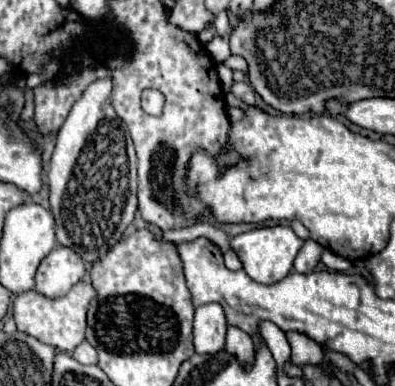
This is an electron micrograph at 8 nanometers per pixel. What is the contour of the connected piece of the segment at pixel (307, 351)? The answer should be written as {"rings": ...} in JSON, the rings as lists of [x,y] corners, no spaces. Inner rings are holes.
{"rings":[[[287,331],[287,335],[289,335],[293,363],[297,365],[321,365],[323,363],[323,351],[319,343],[315,343],[305,333],[299,333],[299,331]]]}

